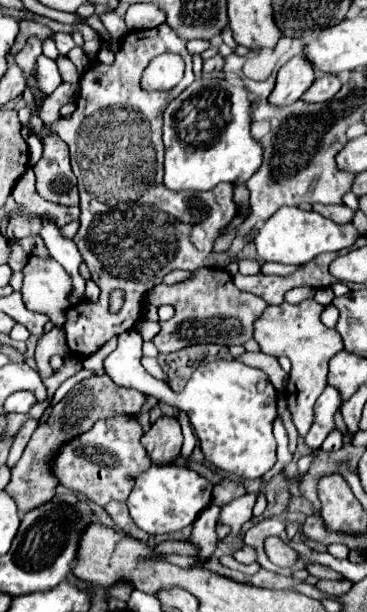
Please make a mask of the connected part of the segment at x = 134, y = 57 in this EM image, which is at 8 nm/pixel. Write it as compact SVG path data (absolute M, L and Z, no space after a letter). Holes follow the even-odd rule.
M161 24L151 30L137 30L129 32L123 42L121 50L117 52L117 58L111 66L97 64L89 68L79 82L79 96L77 96L77 110L51 124L49 128L43 128L43 136L51 130L61 140L69 144L71 150L71 168L79 182L79 196L81 196L81 216L79 216L79 230L73 238L75 246L79 248L89 272L91 280L99 286L101 294L97 302L81 300L79 304L71 306L67 310L67 320L63 324L63 330L67 334L67 344L73 354L79 356L91 356L97 352L107 340L113 336L119 336L121 332L133 330L135 324L141 320L143 314L143 296L163 282L165 274L171 270L197 270L203 266L227 266L229 262L235 262L235 254L221 252L213 254L213 242L219 236L219 232L231 222L235 216L235 204L231 200L231 184L219 184L213 190L207 192L171 192L163 186L163 140L161 140L161 126L163 126L163 110L167 104L177 98L191 82L195 80L191 70L191 54L185 50L185 40L181 40L167 24ZM165 52L181 54L185 60L185 76L183 80L167 92L143 92L139 88L141 74L147 68L147 64ZM191 234L205 234L205 240L201 246L193 244ZM111 288L125 290L127 298L117 314L109 314L109 292Z

